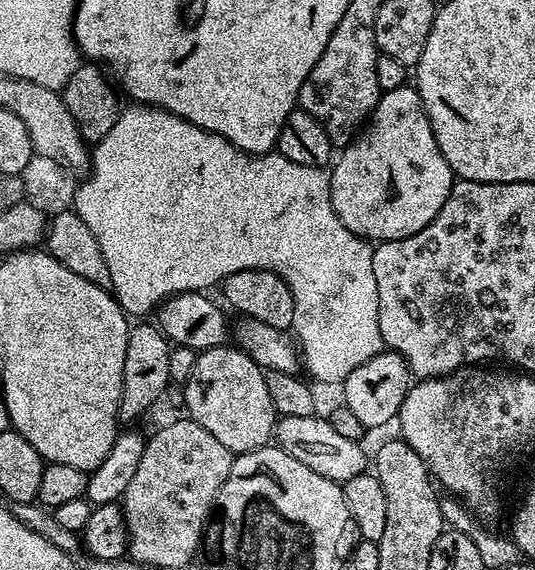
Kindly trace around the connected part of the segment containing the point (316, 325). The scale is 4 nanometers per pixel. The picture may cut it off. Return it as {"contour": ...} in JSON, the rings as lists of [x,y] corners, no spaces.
{"contour":[[[130,104],[119,113],[116,124],[112,124],[112,129],[109,130],[108,136],[104,136],[104,140],[100,140],[93,147],[92,150],[92,175],[86,183],[82,182],[77,187],[72,209],[75,214],[80,216],[80,220],[84,220],[84,224],[88,224],[88,228],[92,231],[92,236],[96,236],[96,244],[100,244],[100,252],[104,252],[104,264],[108,264],[108,276],[110,277],[109,289],[112,291],[122,309],[126,311],[127,315],[133,316],[135,319],[142,320],[147,316],[145,314],[153,315],[158,307],[162,305],[166,299],[171,298],[173,294],[183,294],[184,292],[192,292],[193,290],[199,292],[209,291],[209,286],[217,287],[228,276],[232,276],[236,272],[244,272],[245,270],[267,270],[276,276],[280,276],[280,280],[284,280],[284,284],[288,284],[288,292],[292,292],[292,300],[294,301],[294,320],[292,323],[292,334],[296,339],[296,345],[300,351],[301,361],[304,363],[304,370],[307,375],[315,383],[323,382],[326,386],[337,387],[339,384],[346,381],[346,378],[356,368],[360,368],[360,364],[364,364],[368,360],[372,360],[372,356],[383,353],[384,347],[382,345],[382,337],[380,336],[380,296],[376,292],[376,275],[372,273],[372,256],[374,255],[374,246],[371,245],[367,239],[356,236],[348,228],[344,228],[344,224],[340,220],[340,216],[336,216],[336,212],[332,208],[332,196],[330,195],[330,176],[323,167],[309,166],[308,164],[296,164],[292,160],[288,160],[285,156],[277,152],[268,154],[249,154],[243,150],[237,150],[234,145],[228,140],[224,140],[224,136],[208,132],[204,128],[200,128],[196,124],[192,124],[188,120],[184,120],[175,114],[169,114],[167,110],[162,110],[158,106],[143,106],[141,104]]]}

